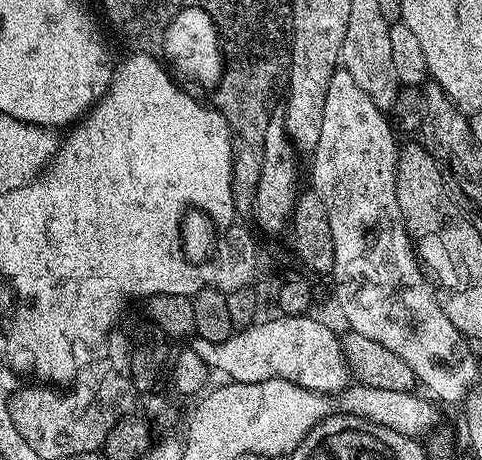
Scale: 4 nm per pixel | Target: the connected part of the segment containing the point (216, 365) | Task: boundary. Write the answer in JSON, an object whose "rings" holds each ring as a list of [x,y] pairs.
{"rings":[[[312,314],[278,315],[269,321],[256,322],[244,330],[236,330],[230,338],[221,343],[212,343],[208,339],[194,336],[189,349],[198,354],[201,361],[209,365],[210,370],[225,373],[228,380],[241,384],[258,384],[259,381],[285,379],[303,385],[304,388],[325,394],[337,395],[347,389],[351,381],[351,372],[345,360],[344,348],[340,338],[323,322],[311,317]]]}

